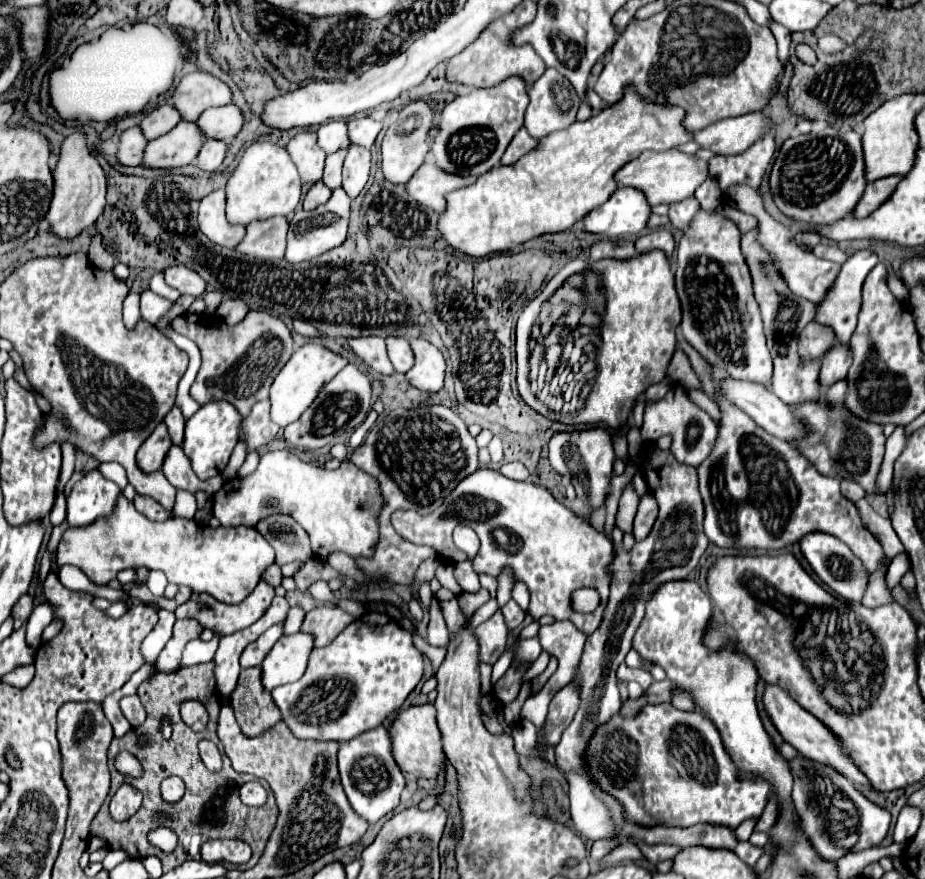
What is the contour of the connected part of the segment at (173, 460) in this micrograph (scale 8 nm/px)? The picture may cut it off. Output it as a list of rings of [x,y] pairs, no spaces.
[[[171,446],[165,460],[163,460],[163,474],[165,478],[179,490],[189,490],[189,492],[197,492],[203,490],[207,494],[215,494],[221,486],[223,486],[223,478],[217,474],[213,478],[209,478],[207,482],[199,480],[191,468],[191,460],[187,458],[187,454],[183,452],[181,446]]]

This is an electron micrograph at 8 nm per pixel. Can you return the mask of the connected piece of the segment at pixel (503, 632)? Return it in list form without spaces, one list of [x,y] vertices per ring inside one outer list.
[[[499,610],[491,616],[491,620],[479,624],[473,634],[477,636],[479,640],[479,654],[481,654],[481,662],[489,662],[493,665],[493,662],[497,662],[497,658],[505,652],[505,644],[507,644],[507,626],[503,622],[503,616]]]

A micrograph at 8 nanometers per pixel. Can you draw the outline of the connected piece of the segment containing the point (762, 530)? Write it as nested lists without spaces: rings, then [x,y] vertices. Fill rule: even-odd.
[[[717,366],[711,368],[713,384],[715,384],[715,396],[717,404],[721,408],[723,420],[719,424],[719,436],[711,450],[711,454],[697,466],[697,478],[699,478],[699,492],[705,504],[705,536],[711,544],[719,548],[735,548],[735,550],[783,550],[795,542],[799,542],[803,536],[811,532],[825,532],[841,542],[845,542],[851,552],[863,562],[867,574],[875,574],[881,566],[885,570],[891,564],[891,558],[885,556],[879,540],[863,526],[861,516],[853,502],[849,502],[839,492],[839,478],[823,476],[817,472],[817,468],[791,444],[771,436],[763,428],[759,428],[741,408],[737,408],[731,400],[727,400],[721,392],[721,382],[729,378],[729,374]]]

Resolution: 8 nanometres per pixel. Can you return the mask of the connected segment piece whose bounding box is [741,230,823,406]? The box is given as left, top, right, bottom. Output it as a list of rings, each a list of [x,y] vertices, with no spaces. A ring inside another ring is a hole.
[[[757,230],[747,232],[741,236],[741,248],[743,248],[743,256],[747,260],[747,266],[751,270],[751,278],[753,278],[753,292],[755,292],[755,300],[759,304],[763,322],[765,322],[765,336],[767,336],[767,346],[771,350],[773,356],[773,364],[775,364],[775,372],[773,372],[773,384],[771,390],[789,406],[799,406],[803,402],[819,402],[821,400],[821,386],[817,384],[817,372],[819,372],[819,364],[817,368],[801,368],[801,364],[797,364],[797,334],[811,322],[811,302],[809,300],[801,300],[799,296],[793,296],[793,292],[789,292],[789,288],[785,288],[785,282],[781,280],[781,276],[777,276],[777,270],[773,268],[773,262],[769,260],[769,254],[761,250],[761,246],[757,244]]]

